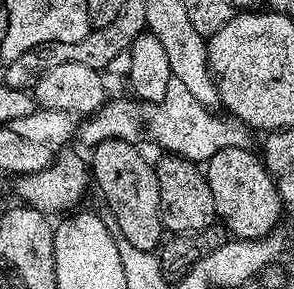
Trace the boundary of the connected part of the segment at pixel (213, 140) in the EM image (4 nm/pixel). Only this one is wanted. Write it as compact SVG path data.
M171 77L167 86L166 98L157 104L141 103L138 109L116 109L112 103L106 103L88 118L89 121L80 126L75 138L76 144L92 147L103 143L107 139L123 139L124 141L140 142L140 137L144 133L149 133L149 137L157 145L165 148L166 154L175 157L186 157L188 161L207 163L217 151L225 147L243 148L250 144L249 136L251 130L236 119L224 121L221 117L216 117L214 110L210 106L199 103L187 91L184 83L179 83L179 79Z

